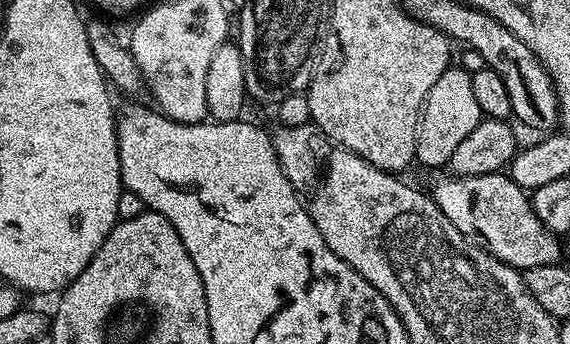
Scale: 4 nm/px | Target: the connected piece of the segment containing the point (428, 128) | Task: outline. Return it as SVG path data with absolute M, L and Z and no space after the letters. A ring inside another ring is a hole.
M449 68L441 72L437 84L429 88L427 98L419 116L419 130L415 134L415 162L423 166L443 166L450 163L453 152L473 128L482 122L484 114L477 108L473 96L471 74L462 68ZM456 69L456 70L455 70Z

